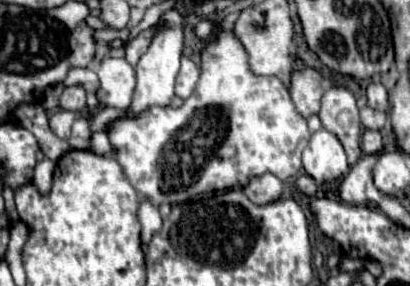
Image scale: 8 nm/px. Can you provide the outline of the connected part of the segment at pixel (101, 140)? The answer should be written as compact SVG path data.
M98 131L98 133L92 133L92 137L90 137L90 149L94 151L94 153L102 153L102 151L110 151L112 147L110 147L110 141L108 141L108 135L104 133L104 131Z

